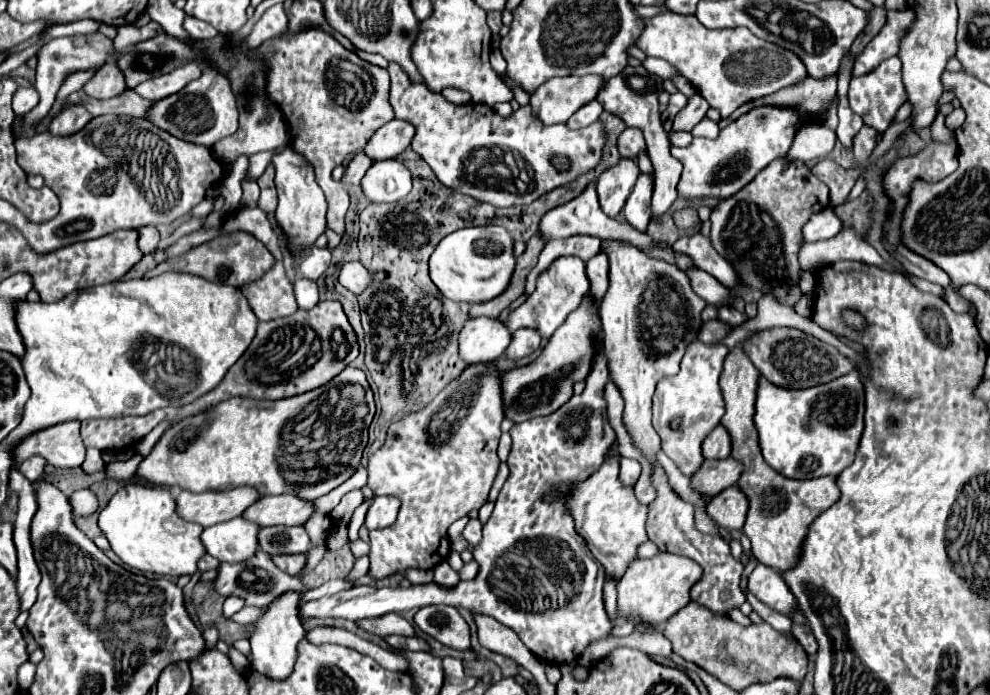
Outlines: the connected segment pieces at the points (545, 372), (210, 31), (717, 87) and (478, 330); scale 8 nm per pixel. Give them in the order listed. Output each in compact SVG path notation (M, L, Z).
M585 295L577 311L573 311L565 319L565 323L551 335L549 345L533 363L503 373L503 403L505 403L507 419L511 419L513 423L521 423L539 415L551 415L563 403L567 403L573 395L571 389L573 383L583 381L591 371L591 363L595 355L595 343L591 335L599 331L601 325L599 325L599 313L595 301L589 295Z
M187 17L185 23L183 23L183 27L185 27L185 31L187 31L193 39L211 39L211 37L217 35L217 31L215 31L209 23L199 21L199 19L195 19L195 17Z
M673 11L645 19L645 31L637 47L649 57L659 57L675 65L695 91L703 95L711 107L719 109L721 117L729 117L737 107L773 95L807 77L803 61L793 55L793 51L757 39L747 27L713 31L703 27L695 15L679 15Z
M469 319L459 333L459 355L465 363L495 361L511 343L511 331L499 319Z

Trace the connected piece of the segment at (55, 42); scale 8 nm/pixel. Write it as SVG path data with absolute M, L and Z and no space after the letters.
M95 31L95 33L89 33L89 35L71 35L71 37L57 37L57 39L51 39L49 43L45 43L39 51L37 51L37 91L41 95L41 101L39 105L29 111L23 121L21 121L21 131L19 131L19 137L27 137L31 133L31 123L37 123L41 121L51 105L53 105L53 97L57 95L61 83L65 81L67 75L75 73L75 71L85 71L85 69L91 69L91 67L97 67L97 65L103 65L105 59L109 57L111 53L111 39L105 37L103 33Z

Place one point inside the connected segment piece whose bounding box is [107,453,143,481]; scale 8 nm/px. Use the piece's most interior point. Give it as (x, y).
(124, 470)

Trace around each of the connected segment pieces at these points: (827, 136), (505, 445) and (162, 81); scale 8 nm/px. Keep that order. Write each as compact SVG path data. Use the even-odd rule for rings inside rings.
M809 123L807 127L801 127L791 149L789 159L807 163L809 159L823 159L831 153L835 147L835 133L829 131L829 127L823 127L821 123Z
M503 433L501 435L501 441L499 441L498 449L497 449L497 454L502 462L506 462L508 455L510 453L512 446L512 439L509 437L509 433Z
M187 61L185 65L177 67L171 73L163 73L139 84L134 91L141 95L143 98L151 101L158 101L177 91L181 91L189 81L197 79L201 75L201 69L195 61Z

